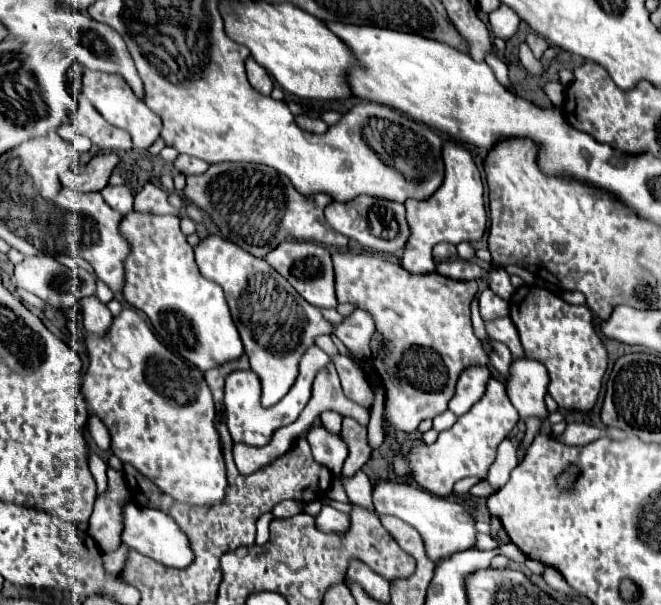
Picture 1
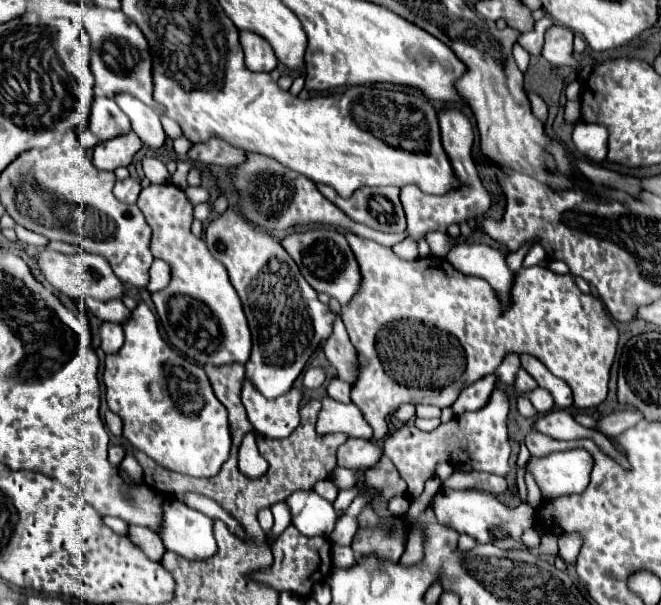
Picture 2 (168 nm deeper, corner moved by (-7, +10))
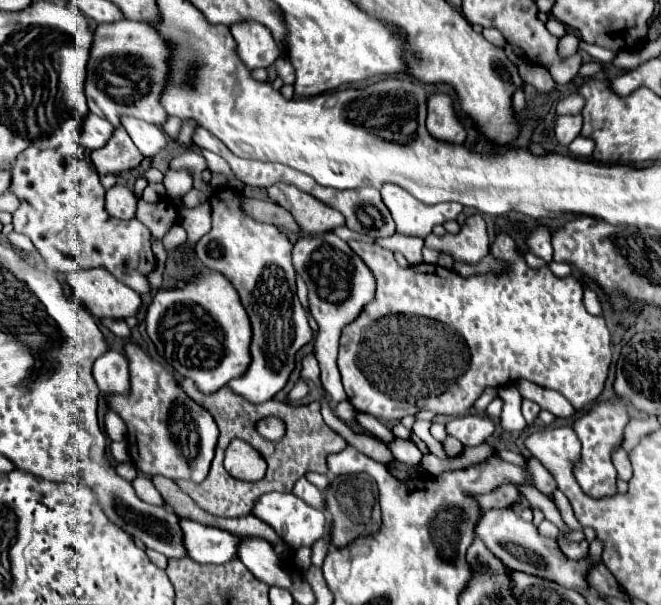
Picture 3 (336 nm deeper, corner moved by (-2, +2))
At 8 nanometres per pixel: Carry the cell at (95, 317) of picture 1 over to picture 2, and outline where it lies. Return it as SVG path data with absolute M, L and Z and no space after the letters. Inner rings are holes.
M104 322L100 328L100 338L102 338L102 352L104 354L116 354L122 344L124 344L124 332L120 324L112 324L112 322Z

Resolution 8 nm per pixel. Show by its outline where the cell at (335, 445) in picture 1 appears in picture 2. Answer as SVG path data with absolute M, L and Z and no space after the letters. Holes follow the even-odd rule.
M326 396L322 400L322 410L318 414L316 430L320 434L332 434L332 432L346 432L350 438L372 438L372 428L364 420L364 414L356 410L356 404L340 404Z

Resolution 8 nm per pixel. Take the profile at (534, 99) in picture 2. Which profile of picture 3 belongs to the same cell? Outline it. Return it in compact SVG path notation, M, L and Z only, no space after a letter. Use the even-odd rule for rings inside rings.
M537 226L527 238L527 248L529 248L529 252L543 258L545 262L551 262L553 248L551 248L551 232L549 232L549 228L547 226Z

